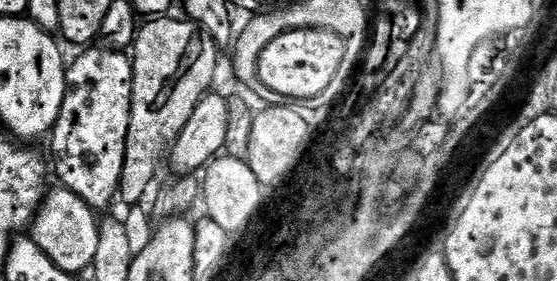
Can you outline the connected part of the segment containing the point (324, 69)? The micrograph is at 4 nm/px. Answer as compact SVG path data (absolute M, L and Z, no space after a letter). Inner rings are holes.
M301 26L295 31L287 31L281 37L275 38L262 51L258 60L259 84L285 97L282 99L306 102L329 88L329 83L333 81L347 55L348 45L343 37L325 29Z

